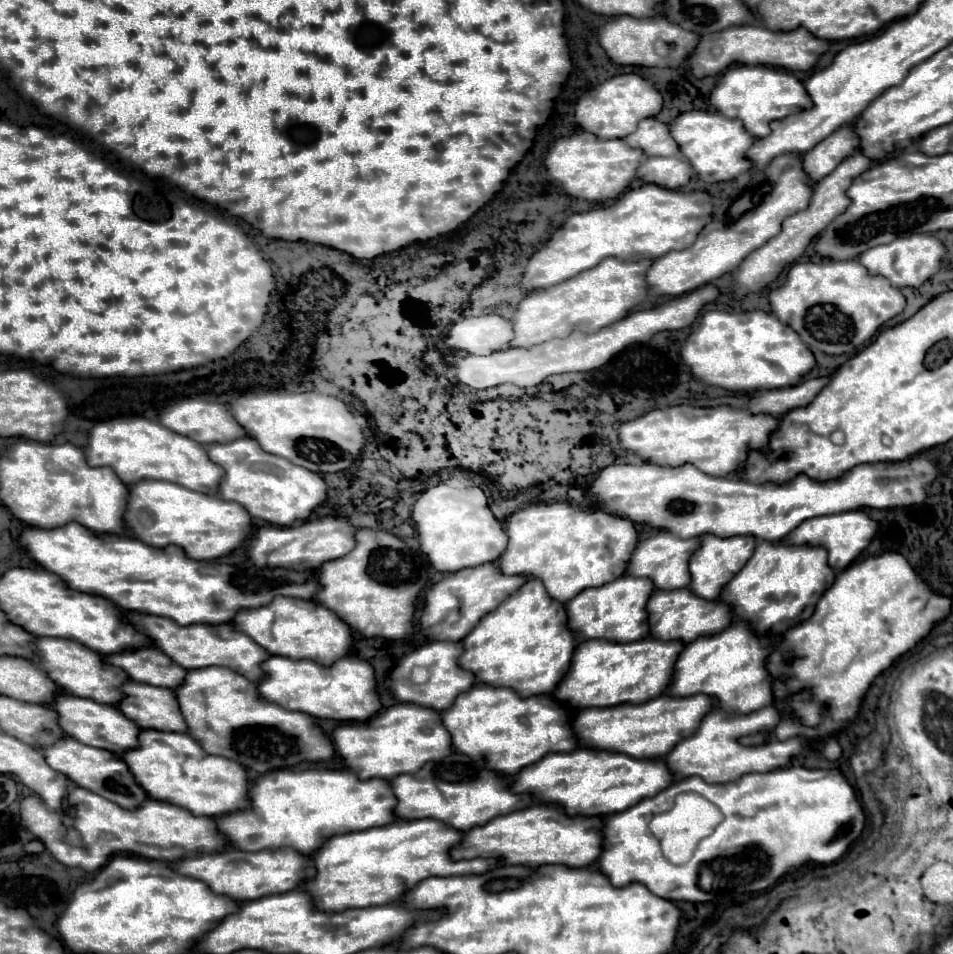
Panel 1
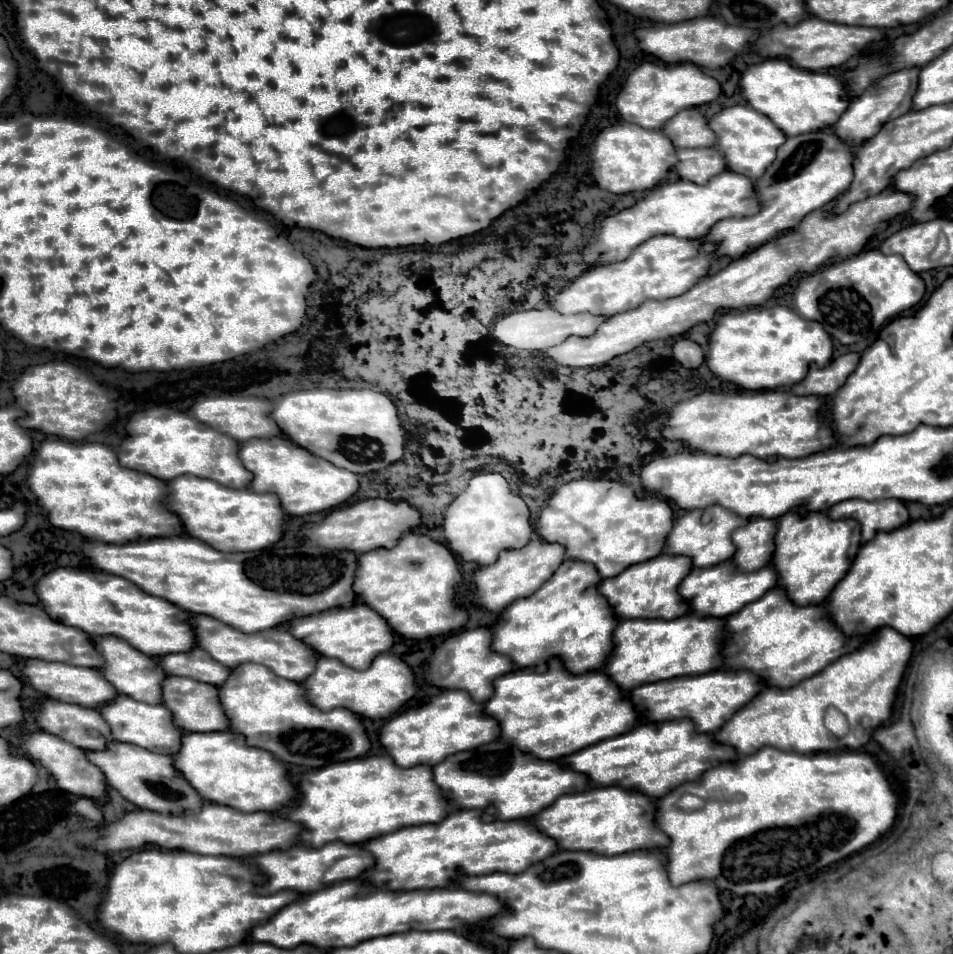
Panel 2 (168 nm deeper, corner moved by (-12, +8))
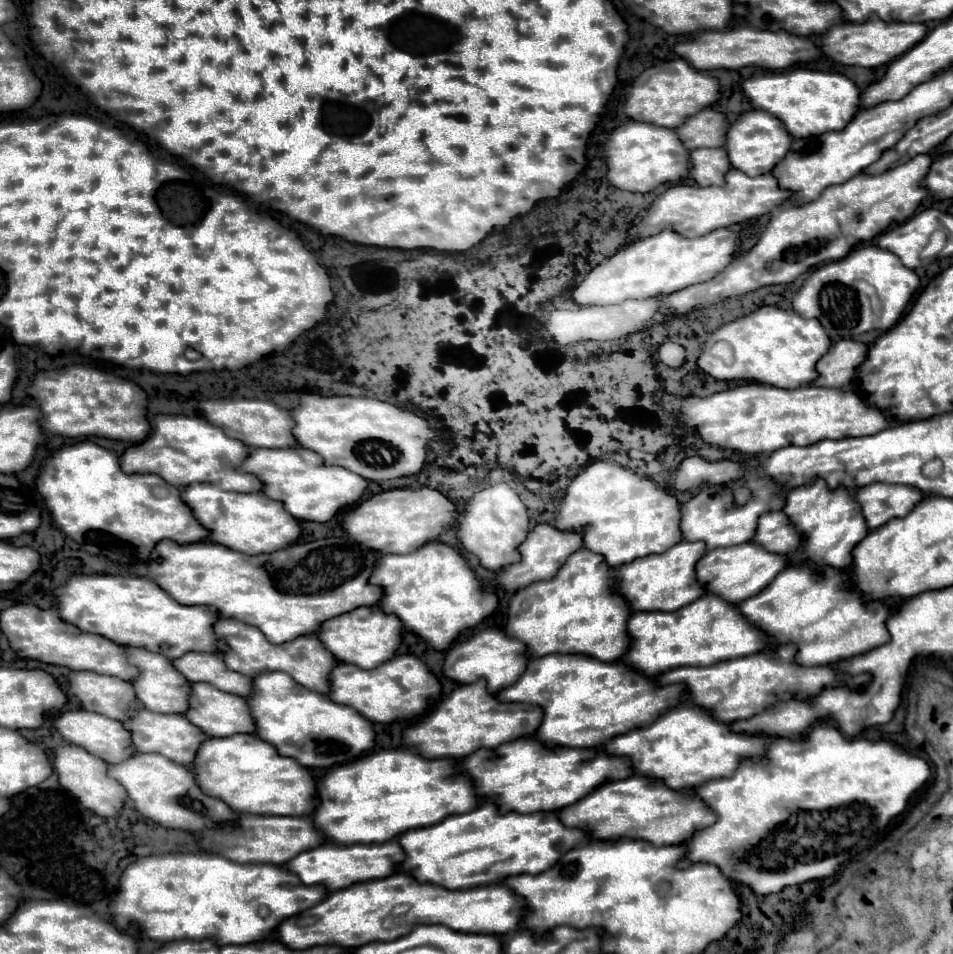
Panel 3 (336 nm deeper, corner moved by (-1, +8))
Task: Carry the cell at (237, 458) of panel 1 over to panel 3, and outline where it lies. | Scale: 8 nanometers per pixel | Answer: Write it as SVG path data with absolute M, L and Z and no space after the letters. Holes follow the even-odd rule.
M255 448L245 460L245 470L253 472L263 480L263 492L285 504L287 512L297 520L311 522L329 522L341 510L353 506L363 492L367 490L367 480L345 468L325 466L323 458L307 448L283 448L283 450L265 450Z

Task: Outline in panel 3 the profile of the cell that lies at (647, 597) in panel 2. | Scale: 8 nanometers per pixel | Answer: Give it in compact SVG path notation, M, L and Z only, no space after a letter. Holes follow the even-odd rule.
M679 542L661 554L649 554L623 564L615 570L617 590L627 598L631 610L679 610L705 594L705 586L697 582L695 566L705 556L707 546L703 542Z

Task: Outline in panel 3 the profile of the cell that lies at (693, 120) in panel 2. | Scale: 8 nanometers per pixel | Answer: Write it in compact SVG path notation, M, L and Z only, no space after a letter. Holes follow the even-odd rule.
M711 108L691 116L685 124L677 128L677 134L687 150L697 148L719 148L725 144L727 116Z

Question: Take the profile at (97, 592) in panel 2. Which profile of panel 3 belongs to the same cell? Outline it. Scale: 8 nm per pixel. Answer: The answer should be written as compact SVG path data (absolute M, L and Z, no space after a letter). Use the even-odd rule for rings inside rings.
M81 574L55 590L55 598L61 616L83 632L101 634L123 646L145 648L169 660L181 658L187 652L223 652L229 648L213 630L213 624L221 618L215 606L183 606L159 584L143 576Z

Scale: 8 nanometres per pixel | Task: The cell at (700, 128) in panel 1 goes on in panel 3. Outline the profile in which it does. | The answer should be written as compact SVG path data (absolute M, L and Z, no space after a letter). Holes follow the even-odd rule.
M751 110L739 116L733 124L727 128L727 152L731 166L745 172L747 176L759 176L771 172L789 152L791 148L791 134L785 130L781 120L777 120L773 114L765 110Z

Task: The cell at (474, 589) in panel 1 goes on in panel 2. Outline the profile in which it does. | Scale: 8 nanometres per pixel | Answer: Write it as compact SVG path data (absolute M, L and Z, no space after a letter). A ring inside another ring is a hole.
M538 538L530 540L524 548L504 550L500 552L498 562L490 566L482 566L472 574L472 588L470 588L472 604L490 612L500 612L508 604L512 604L512 600L536 592L536 588L540 588L540 584L544 584L544 580L548 580L548 576L556 572L562 560L564 560L564 548L560 544L548 544Z

